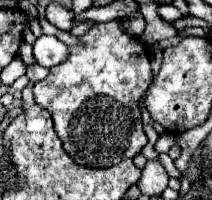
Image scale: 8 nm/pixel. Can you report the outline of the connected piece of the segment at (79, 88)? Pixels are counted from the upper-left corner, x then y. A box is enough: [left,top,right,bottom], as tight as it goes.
[34,20,154,168]

